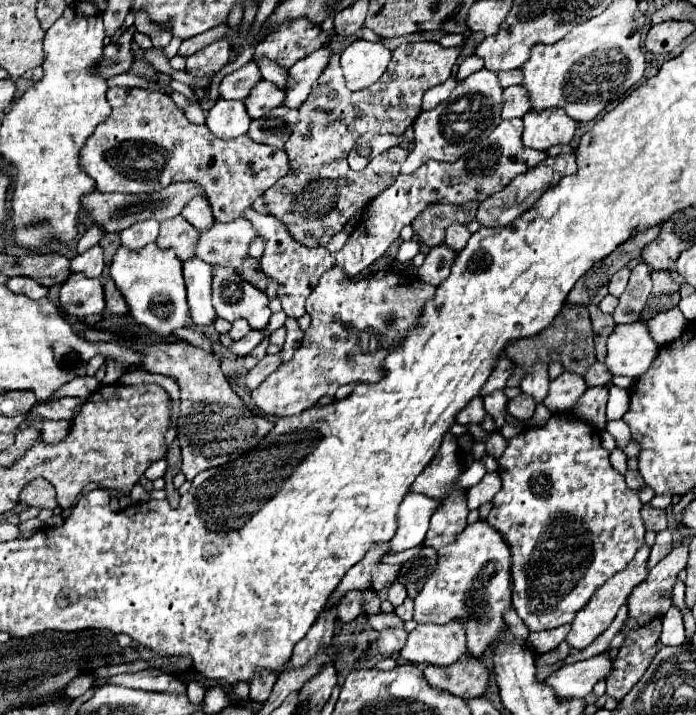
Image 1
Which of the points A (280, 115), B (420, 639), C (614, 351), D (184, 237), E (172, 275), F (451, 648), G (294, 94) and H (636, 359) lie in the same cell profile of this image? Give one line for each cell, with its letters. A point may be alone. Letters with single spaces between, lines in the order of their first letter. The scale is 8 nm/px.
A
B F
C H
D
E
G

